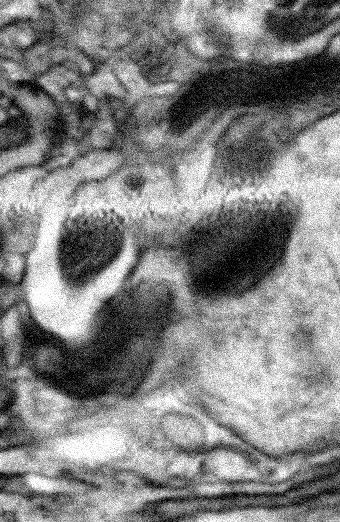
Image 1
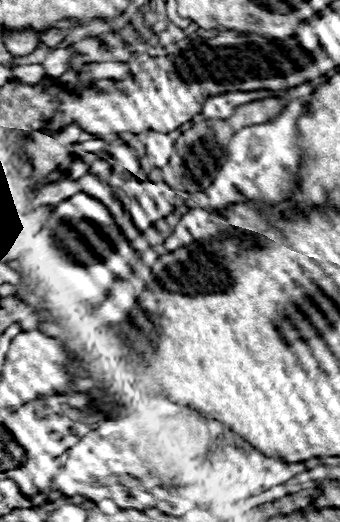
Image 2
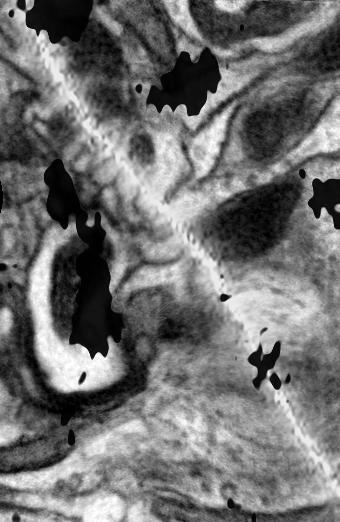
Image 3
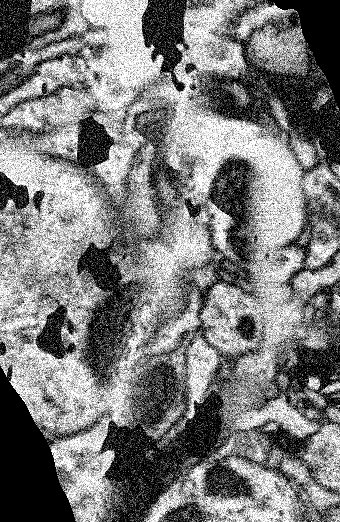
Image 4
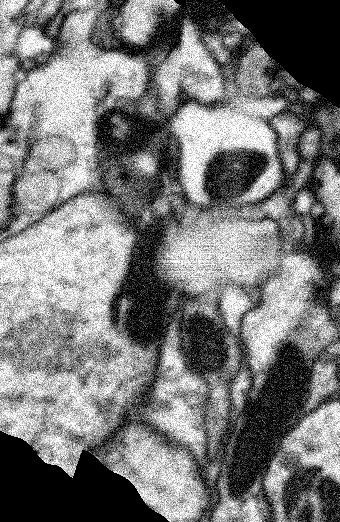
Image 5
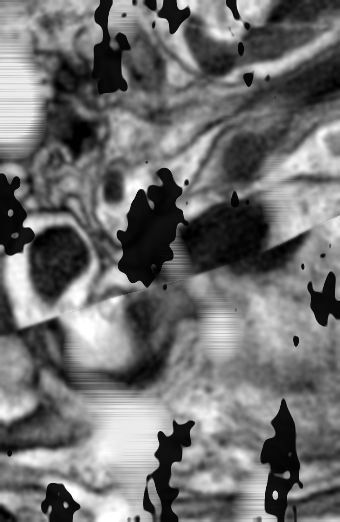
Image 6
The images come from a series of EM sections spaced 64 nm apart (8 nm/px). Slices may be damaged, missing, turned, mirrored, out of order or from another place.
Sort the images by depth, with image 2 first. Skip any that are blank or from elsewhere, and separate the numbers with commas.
2, 5, 1, 4, 6, 3

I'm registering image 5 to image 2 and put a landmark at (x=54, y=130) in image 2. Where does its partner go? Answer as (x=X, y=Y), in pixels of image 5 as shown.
(x=315, y=230)

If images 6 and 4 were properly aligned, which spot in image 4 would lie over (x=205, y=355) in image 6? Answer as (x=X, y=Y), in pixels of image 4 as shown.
(x=119, y=204)

